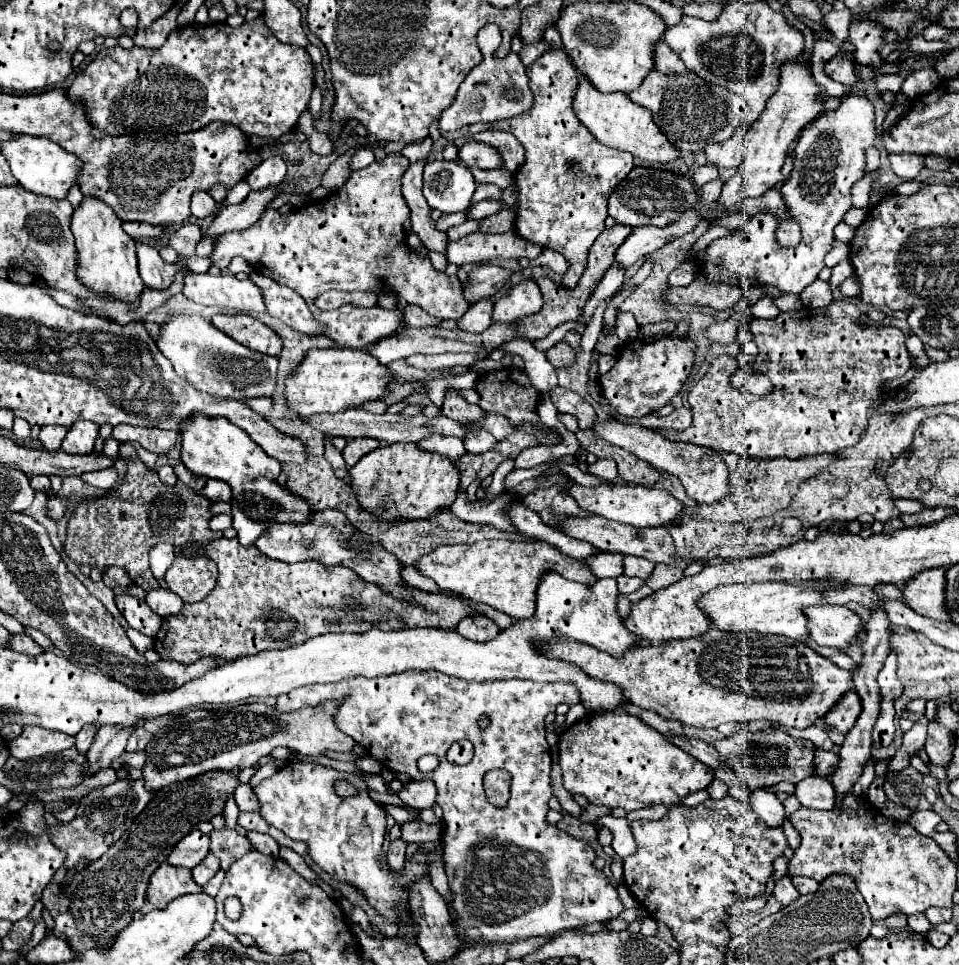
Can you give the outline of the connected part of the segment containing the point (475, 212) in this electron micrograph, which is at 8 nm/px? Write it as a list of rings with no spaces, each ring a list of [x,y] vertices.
[[[481,201],[481,203],[475,203],[469,211],[467,211],[467,219],[485,219],[493,213],[497,213],[501,209],[501,201]]]

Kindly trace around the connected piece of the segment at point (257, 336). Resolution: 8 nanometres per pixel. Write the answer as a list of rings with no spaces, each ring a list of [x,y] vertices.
[[[213,315],[211,323],[235,339],[237,343],[265,353],[265,355],[279,355],[281,353],[281,339],[277,337],[275,331],[265,327],[259,319],[253,319],[249,315]]]

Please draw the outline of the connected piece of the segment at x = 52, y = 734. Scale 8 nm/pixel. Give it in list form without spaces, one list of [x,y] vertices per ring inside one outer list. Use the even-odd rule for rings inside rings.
[[[25,725],[23,733],[7,743],[9,753],[21,761],[41,757],[45,753],[59,753],[75,745],[75,735],[43,729],[39,725]]]

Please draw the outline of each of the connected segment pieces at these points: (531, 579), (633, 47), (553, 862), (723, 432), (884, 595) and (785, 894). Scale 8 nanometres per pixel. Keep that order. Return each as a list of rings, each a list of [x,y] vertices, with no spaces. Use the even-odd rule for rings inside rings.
[[[477,541],[465,545],[439,545],[429,555],[421,555],[413,567],[433,579],[443,591],[459,593],[473,601],[481,601],[491,605],[497,611],[511,615],[513,619],[531,617],[535,613],[535,591],[539,583],[539,575],[545,569],[557,571],[571,581],[595,583],[597,577],[589,571],[585,561],[565,557],[557,547],[547,541]]]
[[[577,1],[561,13],[557,29],[561,33],[563,47],[573,59],[577,71],[589,77],[599,91],[631,93],[643,83],[645,75],[653,71],[655,45],[663,41],[667,23],[659,13],[637,1]]]
[[[407,671],[407,673],[399,673],[399,675],[391,675],[391,677],[385,677],[385,679],[365,679],[365,677],[353,677],[353,679],[345,679],[345,681],[339,681],[339,683],[329,683],[329,685],[305,685],[305,687],[297,687],[297,691],[291,691],[289,695],[281,695],[277,697],[277,711],[281,713],[291,713],[291,711],[299,711],[299,709],[305,709],[305,707],[319,707],[323,701],[337,701],[337,697],[343,699],[343,703],[337,707],[337,713],[333,715],[333,721],[335,725],[347,733],[349,737],[353,737],[359,745],[363,745],[367,749],[367,753],[371,757],[375,757],[379,763],[383,761],[383,767],[387,767],[389,771],[395,771],[395,773],[407,773],[409,777],[413,779],[431,779],[435,781],[437,785],[437,801],[443,809],[443,827],[445,827],[445,835],[443,835],[443,863],[445,863],[445,873],[449,877],[449,889],[451,889],[451,895],[453,895],[453,901],[451,901],[451,907],[455,909],[457,913],[457,921],[453,919],[451,925],[455,929],[455,935],[461,943],[461,947],[473,947],[473,945],[503,945],[503,943],[519,943],[519,941],[525,941],[529,937],[539,937],[539,935],[549,935],[549,933],[559,933],[559,931],[565,931],[565,929],[579,929],[579,927],[585,927],[589,923],[597,923],[597,921],[611,921],[615,919],[621,911],[623,911],[623,905],[617,897],[617,889],[611,885],[611,881],[603,875],[601,869],[597,869],[593,865],[595,861],[595,851],[593,847],[587,843],[587,841],[581,841],[581,839],[575,839],[573,835],[567,835],[565,831],[561,831],[557,825],[549,825],[545,815],[549,811],[549,799],[553,797],[553,785],[551,785],[551,777],[549,777],[549,771],[551,771],[551,755],[549,755],[549,745],[545,741],[545,717],[549,711],[555,711],[555,707],[559,703],[567,703],[567,705],[575,705],[579,699],[577,699],[577,689],[573,687],[573,683],[533,683],[533,681],[519,681],[519,679],[507,679],[507,681],[489,681],[489,683],[469,683],[469,681],[463,681],[463,679],[453,679],[453,677],[447,677],[447,675],[441,675],[441,673],[435,673],[435,671]],[[479,715],[489,715],[491,723],[489,723],[489,729],[487,731],[479,731],[477,727],[477,717]],[[459,739],[469,739],[475,747],[475,757],[469,765],[463,765],[463,767],[457,767],[457,765],[451,765],[445,757],[447,749],[451,747],[453,741],[459,741]],[[423,755],[437,755],[439,757],[439,767],[431,773],[421,773],[417,769],[417,759],[423,757]],[[491,769],[503,769],[507,773],[513,775],[513,781],[511,781],[511,799],[509,799],[509,805],[503,807],[503,809],[497,809],[493,807],[487,797],[485,797],[485,791],[483,791],[483,775]]]
[[[833,301],[823,309],[803,311],[781,311],[775,319],[753,319],[751,333],[753,341],[759,347],[759,355],[755,357],[755,369],[763,371],[771,383],[773,391],[769,395],[751,395],[735,389],[729,378],[734,372],[734,358],[721,355],[713,360],[709,371],[689,393],[689,405],[693,411],[693,423],[687,431],[675,433],[661,429],[659,433],[671,437],[675,441],[687,441],[693,445],[709,447],[713,451],[733,451],[741,457],[789,457],[803,459],[819,453],[839,453],[847,447],[853,447],[857,439],[861,439],[867,421],[869,409],[881,399],[885,381],[901,377],[909,371],[909,351],[905,347],[905,335],[899,327],[891,325],[863,325],[863,313],[855,303]]]
[[[879,583],[879,585],[875,585],[873,587],[873,593],[875,595],[879,595],[883,601],[887,601],[887,599],[897,599],[897,601],[903,601],[903,593],[901,593],[901,589],[897,587],[897,585],[893,585],[893,583]]]
[[[785,875],[785,877],[781,877],[781,879],[775,881],[773,895],[777,897],[777,901],[779,901],[781,905],[789,905],[789,903],[797,901],[797,897],[799,897],[799,893],[797,893],[797,889],[793,887],[789,875]]]

